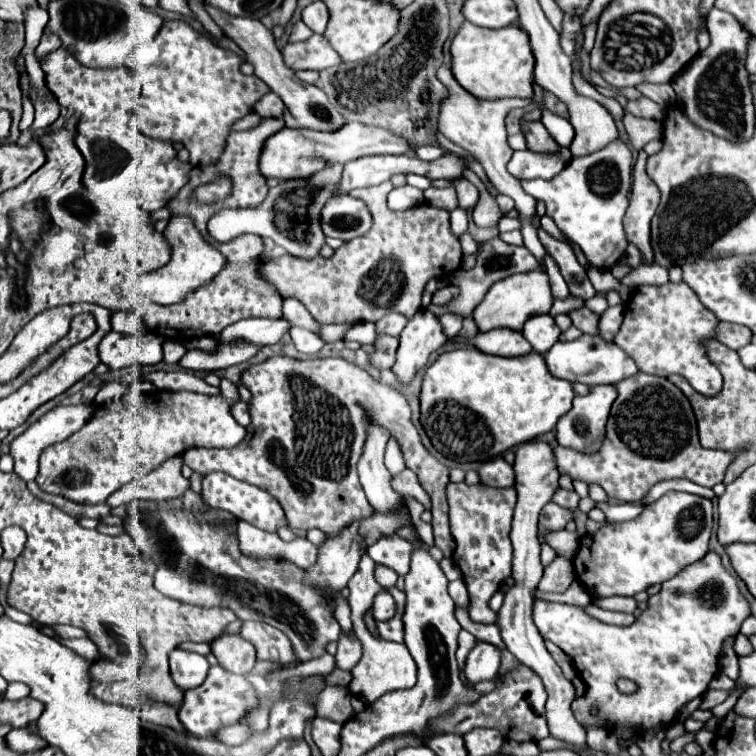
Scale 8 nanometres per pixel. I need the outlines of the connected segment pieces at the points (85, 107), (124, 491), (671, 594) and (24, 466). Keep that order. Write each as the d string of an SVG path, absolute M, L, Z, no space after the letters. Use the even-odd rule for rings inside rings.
M57 48L55 52L51 52L43 60L41 68L45 72L47 88L55 94L57 102L69 110L83 114L77 126L75 144L87 162L85 174L83 174L85 184L89 186L89 182L109 178L111 174L119 176L119 170L129 160L123 136L127 134L127 128L129 128L127 124L133 110L139 106L141 86L129 74L125 74L123 68L105 68L105 70L85 68L65 48ZM119 136L121 136L121 148L117 142Z
M173 456L171 460L165 460L165 464L161 464L147 476L123 486L119 492L113 492L107 498L107 504L115 508L121 504L129 504L135 498L165 502L183 494L189 488L189 480L183 478L181 466L183 466L183 456Z
M707 552L705 558L689 564L677 576L667 580L661 586L661 592L649 598L649 608L631 626L609 626L587 616L583 608L543 600L535 600L531 616L541 636L557 644L573 660L579 678L587 684L585 696L573 702L573 712L583 726L633 726L635 730L649 730L657 724L671 724L687 702L707 690L709 682L719 672L719 656L725 638L739 634L741 622L749 614L749 602L739 592L737 580L723 566L721 556L715 552ZM619 678L633 680L637 684L637 690L633 694L619 692ZM593 706L599 706L599 716L589 716L589 710Z
M77 404L77 406L55 406L53 410L49 410L47 414L43 414L35 424L31 424L21 436L17 436L11 446L9 446L9 454L13 456L13 470L15 474L29 482L29 480L35 480L37 476L37 460L43 452L43 448L55 444L55 442L61 442L65 438L69 438L73 432L77 432L91 416L93 408L91 406L85 406L85 404Z

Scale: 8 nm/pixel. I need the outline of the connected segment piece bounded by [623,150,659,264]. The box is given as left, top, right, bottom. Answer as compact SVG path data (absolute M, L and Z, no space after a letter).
M641 150L633 166L631 200L623 218L623 228L625 228L627 242L639 248L643 264L653 264L651 218L659 204L659 190L655 188L653 180L645 172L645 160L647 160L647 154Z

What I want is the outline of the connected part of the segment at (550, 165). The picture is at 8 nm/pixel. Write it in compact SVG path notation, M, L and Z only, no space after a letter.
M561 148L557 154L535 154L529 150L513 152L507 170L515 178L543 178L551 180L565 168L565 164L571 160L571 152L567 148Z

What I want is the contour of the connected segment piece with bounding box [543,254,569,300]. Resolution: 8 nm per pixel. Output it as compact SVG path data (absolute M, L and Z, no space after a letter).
M545 254L545 258L543 258L543 266L545 266L547 274L549 274L553 296L555 296L555 298L561 298L561 300L563 300L563 298L567 298L567 296L569 296L569 290L567 290L567 284L565 284L565 280L563 280L561 272L559 272L557 262L555 262L549 254Z

